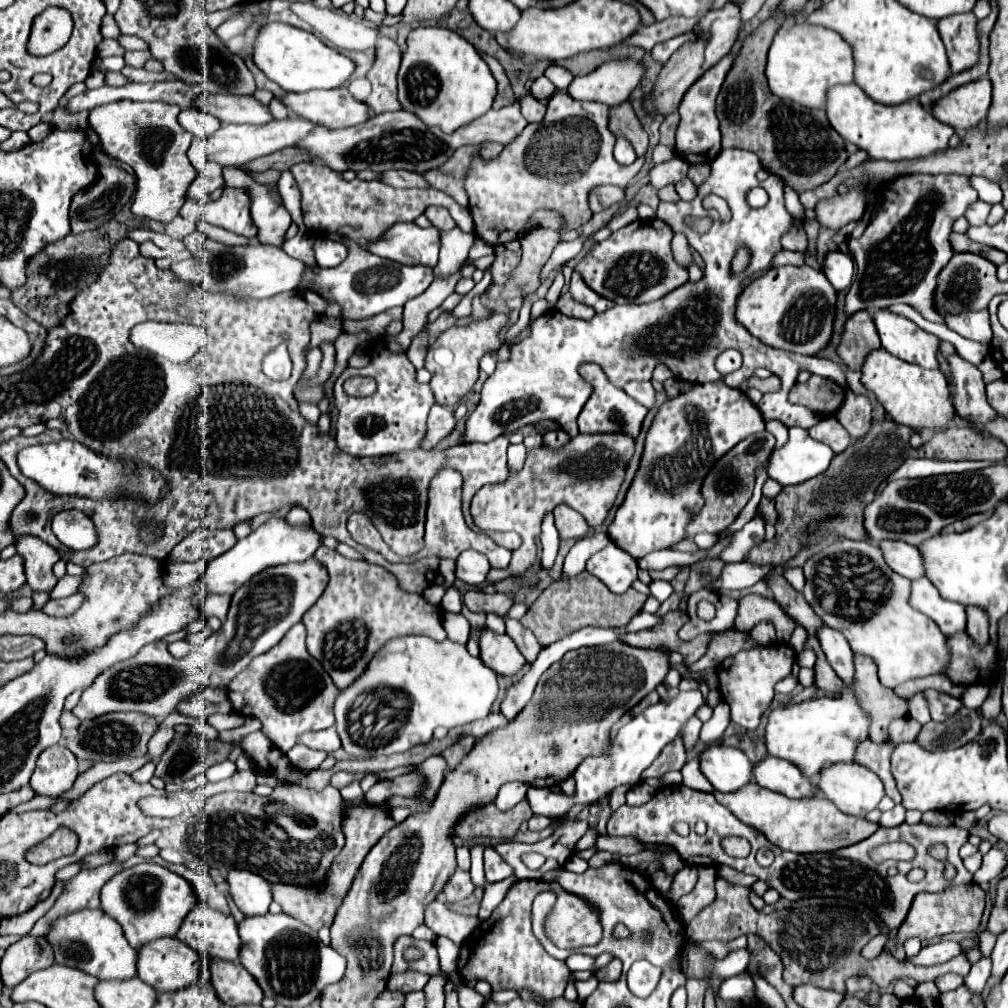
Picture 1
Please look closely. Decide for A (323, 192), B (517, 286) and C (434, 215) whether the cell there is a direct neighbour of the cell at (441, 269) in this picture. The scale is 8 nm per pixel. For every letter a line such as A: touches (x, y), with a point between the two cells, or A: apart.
A: touches (462, 229)
B: apart
C: touches (448, 229)

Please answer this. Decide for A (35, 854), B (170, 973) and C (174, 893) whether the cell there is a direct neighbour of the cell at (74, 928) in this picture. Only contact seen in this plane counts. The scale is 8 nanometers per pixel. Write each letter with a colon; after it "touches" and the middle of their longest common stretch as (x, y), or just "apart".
A: apart
B: touches (135, 963)
C: touches (119, 926)

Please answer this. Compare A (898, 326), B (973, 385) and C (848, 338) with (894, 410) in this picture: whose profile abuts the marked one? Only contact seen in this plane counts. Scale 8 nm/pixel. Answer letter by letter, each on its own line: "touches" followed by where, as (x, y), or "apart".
A: touches (907, 361)
B: touches (951, 396)
C: touches (866, 354)

